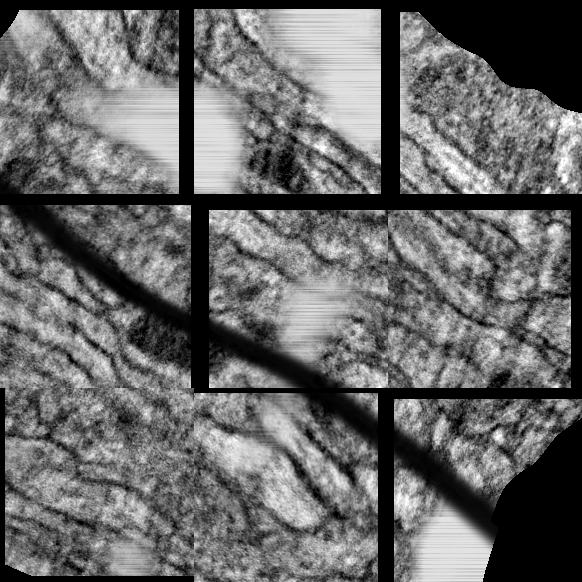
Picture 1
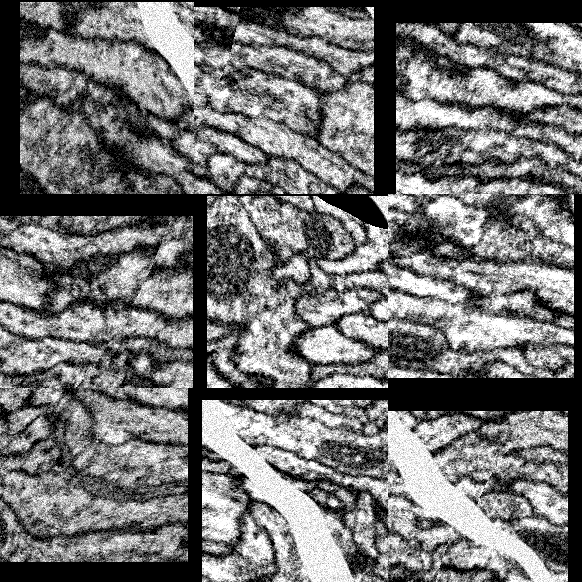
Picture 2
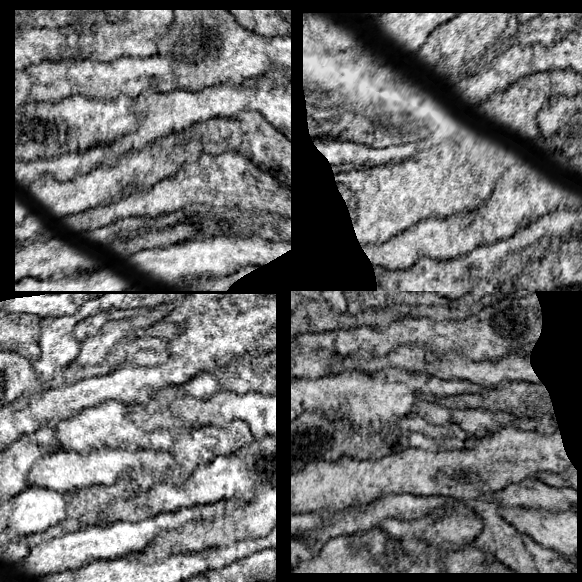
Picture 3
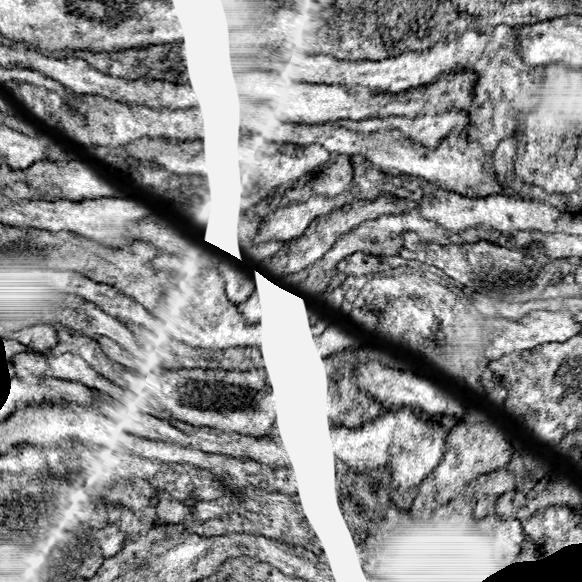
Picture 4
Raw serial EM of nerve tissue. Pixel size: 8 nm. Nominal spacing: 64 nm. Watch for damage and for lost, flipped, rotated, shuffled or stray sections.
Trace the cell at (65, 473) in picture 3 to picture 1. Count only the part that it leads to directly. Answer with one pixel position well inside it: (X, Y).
(334, 484)

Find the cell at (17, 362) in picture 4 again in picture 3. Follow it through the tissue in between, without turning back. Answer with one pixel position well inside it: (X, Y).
(437, 415)

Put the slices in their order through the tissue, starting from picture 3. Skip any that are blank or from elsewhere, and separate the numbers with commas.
3, 2, 1, 4

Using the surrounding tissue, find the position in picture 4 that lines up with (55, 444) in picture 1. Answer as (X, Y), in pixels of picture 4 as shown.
(164, 526)

